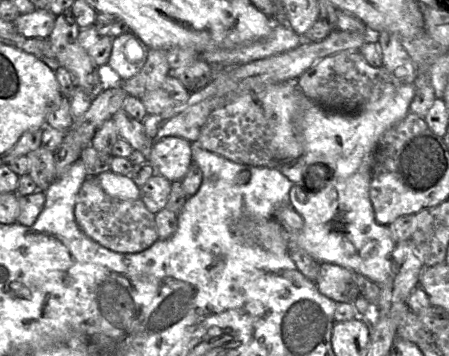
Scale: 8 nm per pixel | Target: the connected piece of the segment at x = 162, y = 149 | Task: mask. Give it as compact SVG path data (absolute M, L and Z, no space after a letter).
M166 137L153 144L148 163L155 174L170 182L181 181L192 163L192 144L183 138Z

